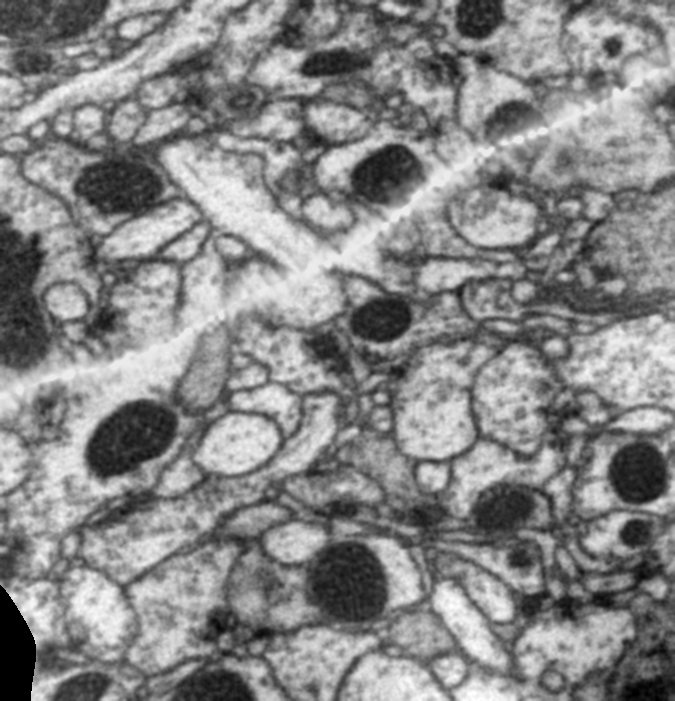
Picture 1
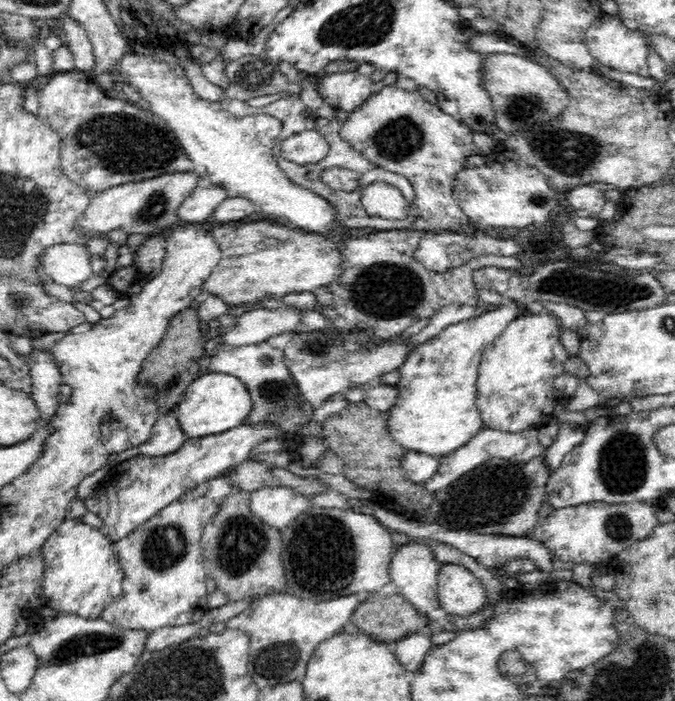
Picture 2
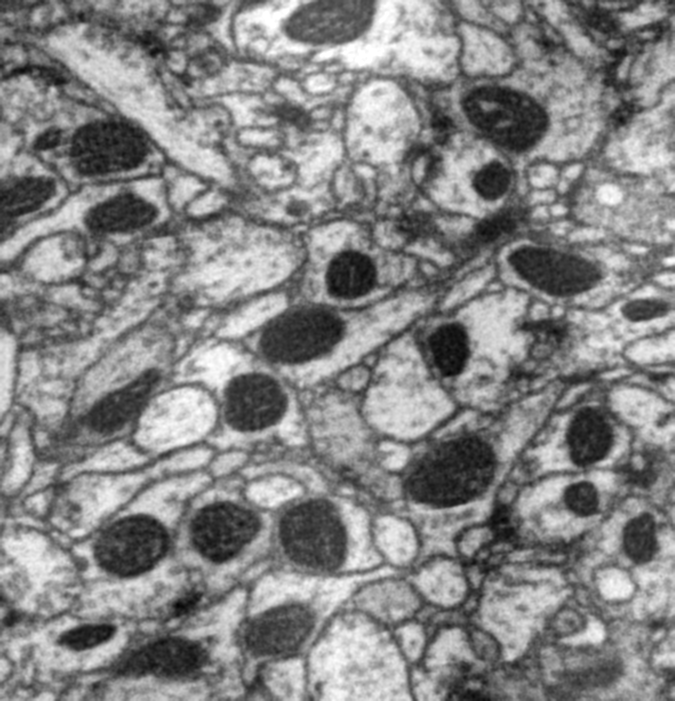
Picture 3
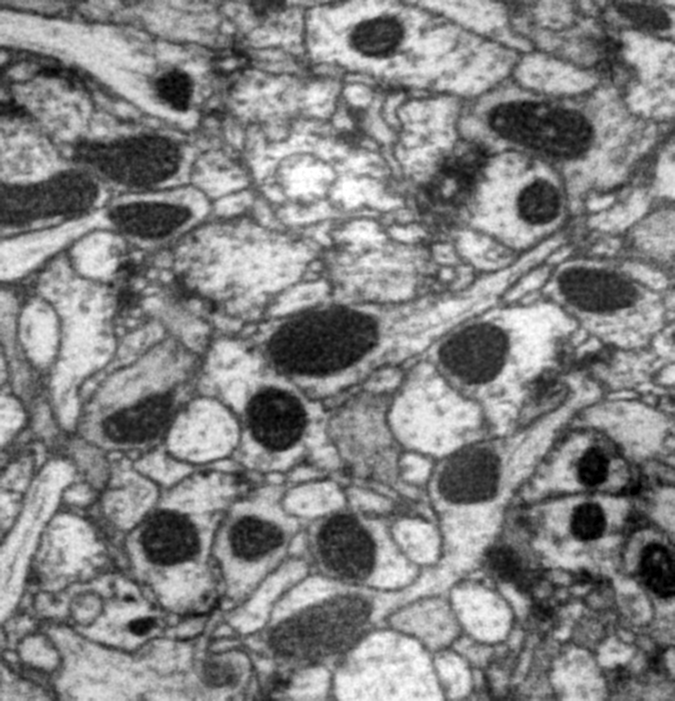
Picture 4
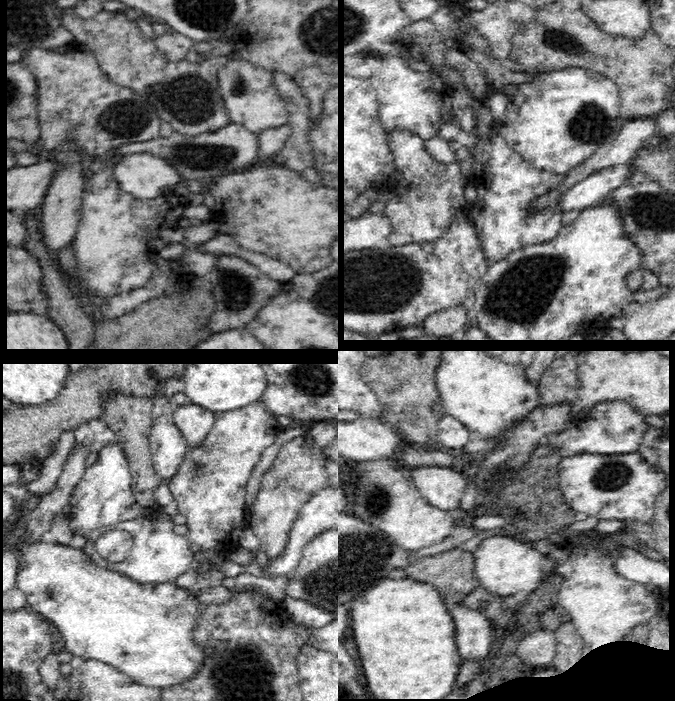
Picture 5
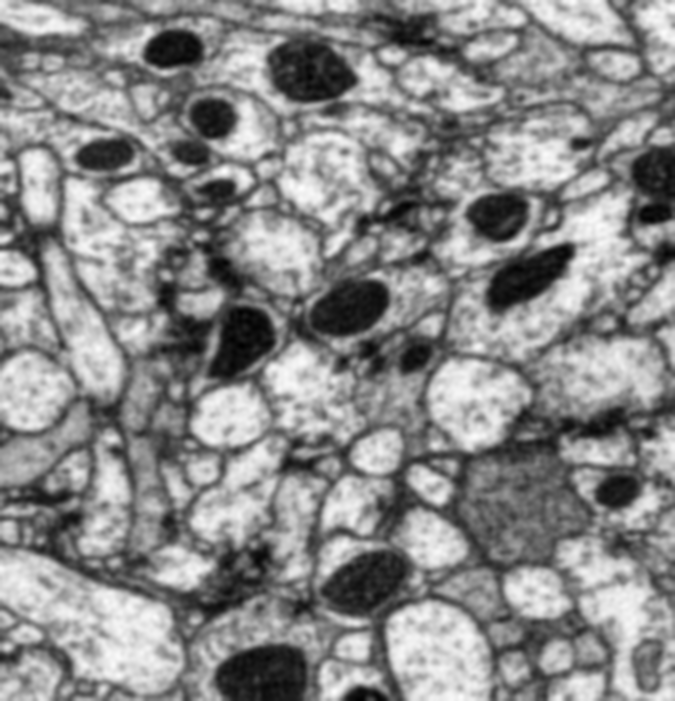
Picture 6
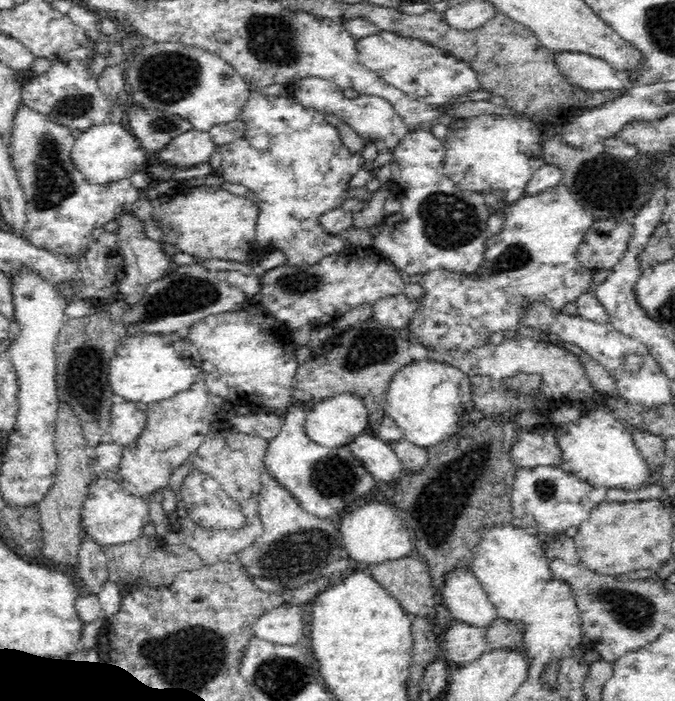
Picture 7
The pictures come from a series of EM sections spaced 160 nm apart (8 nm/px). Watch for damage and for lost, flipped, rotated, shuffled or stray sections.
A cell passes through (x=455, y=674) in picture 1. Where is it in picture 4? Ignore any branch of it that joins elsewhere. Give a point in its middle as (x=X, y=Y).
(x=455, y=673)

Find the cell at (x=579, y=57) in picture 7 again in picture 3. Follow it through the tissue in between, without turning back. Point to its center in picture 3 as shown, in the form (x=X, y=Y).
(x=484, y=52)

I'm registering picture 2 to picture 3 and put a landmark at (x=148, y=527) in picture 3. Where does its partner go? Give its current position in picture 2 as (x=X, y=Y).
(x=183, y=524)

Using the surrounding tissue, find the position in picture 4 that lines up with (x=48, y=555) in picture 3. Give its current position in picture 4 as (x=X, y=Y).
(x=87, y=545)

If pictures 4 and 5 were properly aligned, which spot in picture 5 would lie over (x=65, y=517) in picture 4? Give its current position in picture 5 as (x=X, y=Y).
(x=105, y=466)

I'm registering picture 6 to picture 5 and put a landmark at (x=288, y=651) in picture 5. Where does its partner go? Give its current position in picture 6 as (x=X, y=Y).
(x=299, y=663)

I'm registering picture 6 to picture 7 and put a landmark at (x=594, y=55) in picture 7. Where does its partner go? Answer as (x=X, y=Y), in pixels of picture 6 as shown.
(x=638, y=58)

